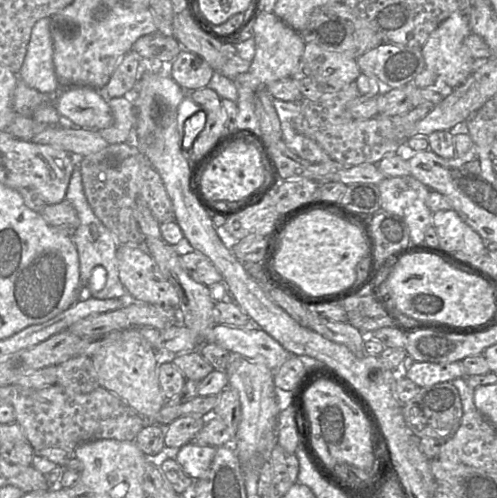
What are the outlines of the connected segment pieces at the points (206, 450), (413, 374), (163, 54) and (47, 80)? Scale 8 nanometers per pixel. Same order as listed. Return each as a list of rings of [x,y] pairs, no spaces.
[[[189,443],[179,448],[175,461],[189,477],[199,480],[209,473],[215,453],[215,447]]]
[[[414,362],[408,369],[406,377],[421,388],[463,378],[465,369],[461,362],[446,364]]]
[[[155,32],[140,37],[131,50],[141,58],[170,63],[185,49],[173,35]]]
[[[49,18],[39,20],[33,27],[19,80],[47,95],[57,95],[61,86],[53,64],[53,40],[49,30]]]

